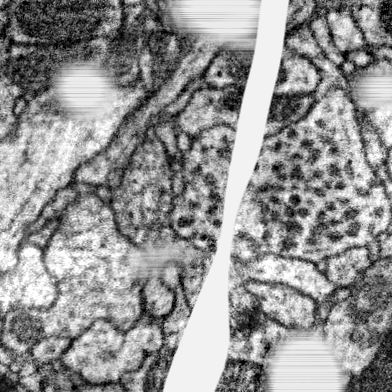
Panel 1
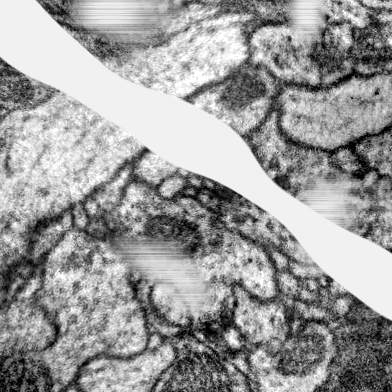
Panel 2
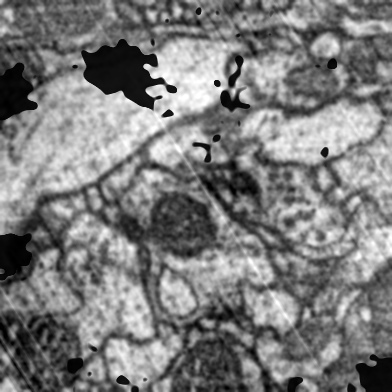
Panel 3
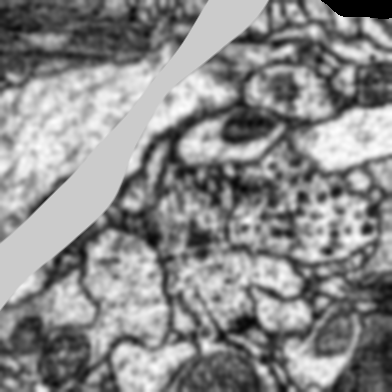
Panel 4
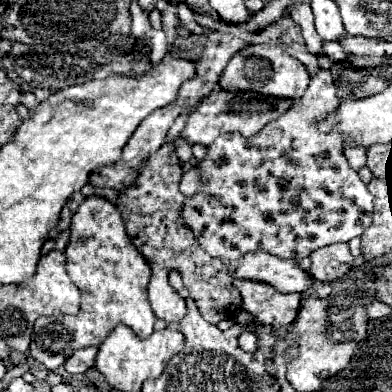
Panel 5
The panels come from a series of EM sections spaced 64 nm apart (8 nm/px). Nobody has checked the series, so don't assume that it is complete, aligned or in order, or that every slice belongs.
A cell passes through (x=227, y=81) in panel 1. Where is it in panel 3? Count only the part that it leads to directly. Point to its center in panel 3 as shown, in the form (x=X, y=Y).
(x=293, y=80)

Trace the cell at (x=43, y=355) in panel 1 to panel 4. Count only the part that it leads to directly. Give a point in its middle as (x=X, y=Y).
(x=103, y=372)

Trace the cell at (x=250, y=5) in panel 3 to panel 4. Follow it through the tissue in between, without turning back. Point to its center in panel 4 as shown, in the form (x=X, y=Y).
(x=277, y=20)

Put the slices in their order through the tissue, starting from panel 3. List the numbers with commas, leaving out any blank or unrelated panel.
3, 2, 4, 5, 1

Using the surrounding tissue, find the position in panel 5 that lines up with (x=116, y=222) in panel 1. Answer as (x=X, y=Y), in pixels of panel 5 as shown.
(x=122, y=224)

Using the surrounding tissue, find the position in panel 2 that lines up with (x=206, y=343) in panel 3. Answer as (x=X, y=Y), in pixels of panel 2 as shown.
(x=197, y=355)

